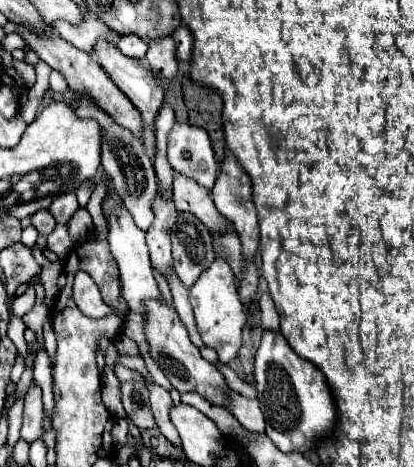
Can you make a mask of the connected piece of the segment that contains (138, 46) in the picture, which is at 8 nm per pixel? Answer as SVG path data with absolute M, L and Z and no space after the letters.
M122 35L122 37L120 37L120 41L118 41L118 49L120 49L124 55L128 55L128 57L144 59L148 45L146 45L142 39L134 37L134 35L126 35L126 37Z

